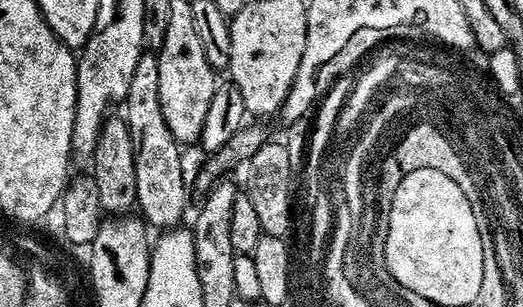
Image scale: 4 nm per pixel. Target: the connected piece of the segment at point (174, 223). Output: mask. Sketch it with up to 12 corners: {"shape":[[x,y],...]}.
{"shape":[[146,57],[126,120],[138,142],[139,212],[153,230],[184,221],[180,142]]}

